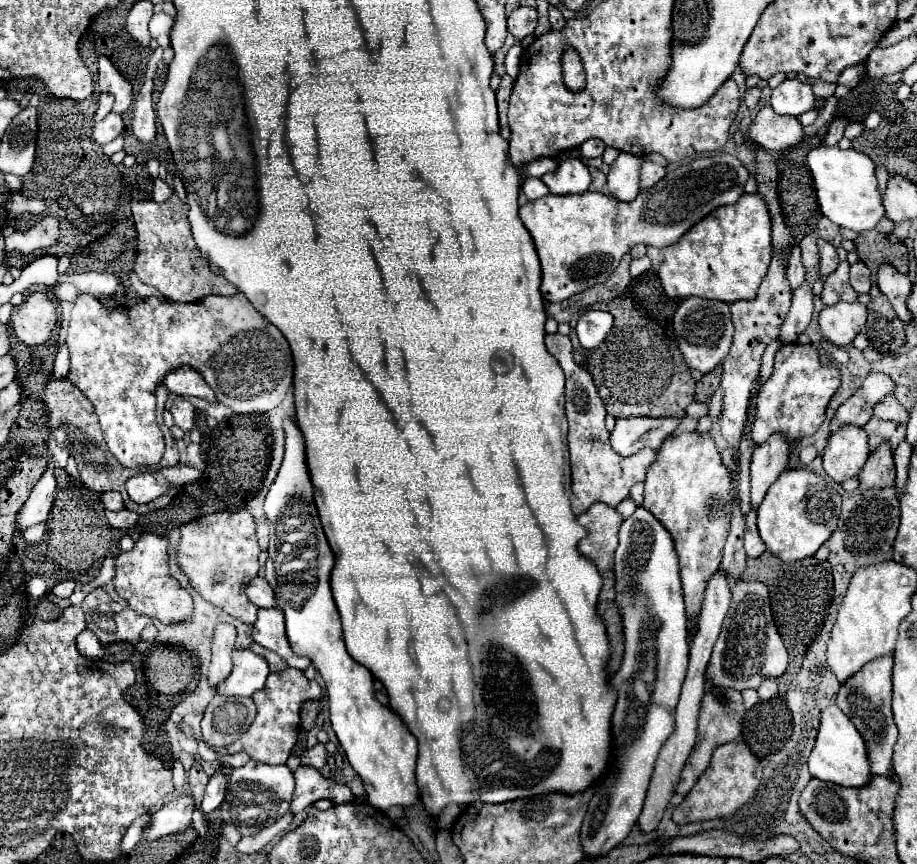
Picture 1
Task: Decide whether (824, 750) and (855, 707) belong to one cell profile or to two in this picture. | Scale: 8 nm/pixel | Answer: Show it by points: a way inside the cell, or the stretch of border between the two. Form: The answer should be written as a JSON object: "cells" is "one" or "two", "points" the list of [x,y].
{"cells":"two","points":[[835,703],[852,720],[854,726],[860,731],[862,738],[866,741],[870,768],[873,771],[873,775]]}

